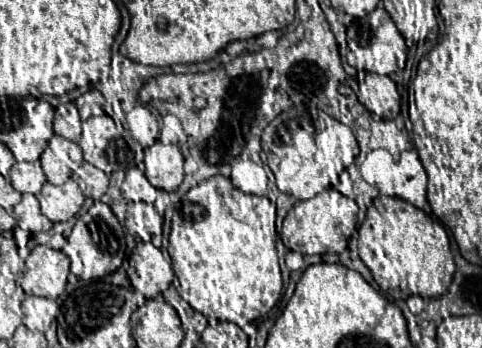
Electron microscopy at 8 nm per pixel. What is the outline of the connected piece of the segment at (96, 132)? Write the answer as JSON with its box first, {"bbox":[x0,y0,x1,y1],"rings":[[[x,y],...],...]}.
{"bbox":[79,115,133,171],"rings":[[[109,115],[89,117],[83,123],[83,135],[79,141],[87,163],[105,171],[127,171],[133,165],[133,151],[117,131],[115,121]]]}

